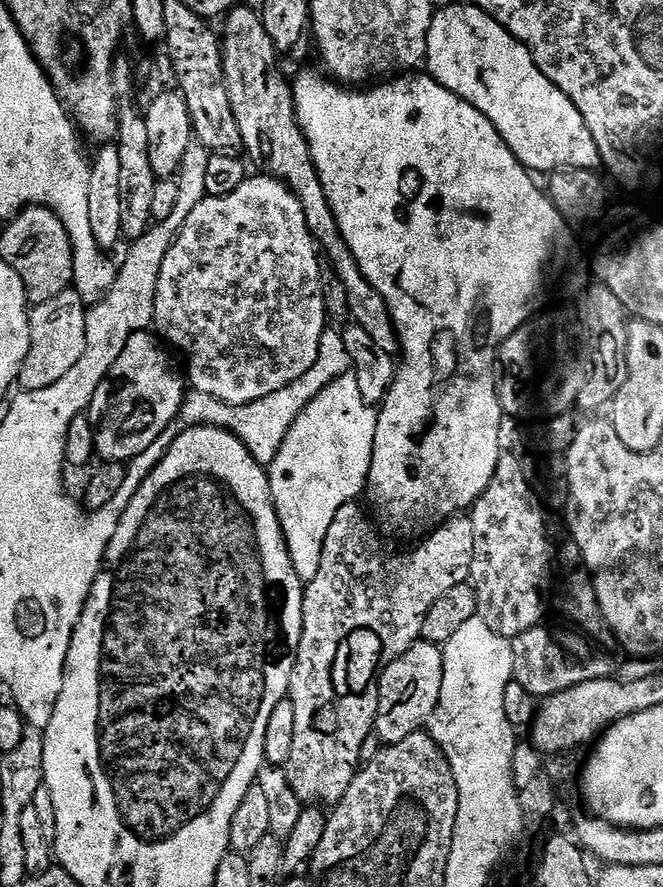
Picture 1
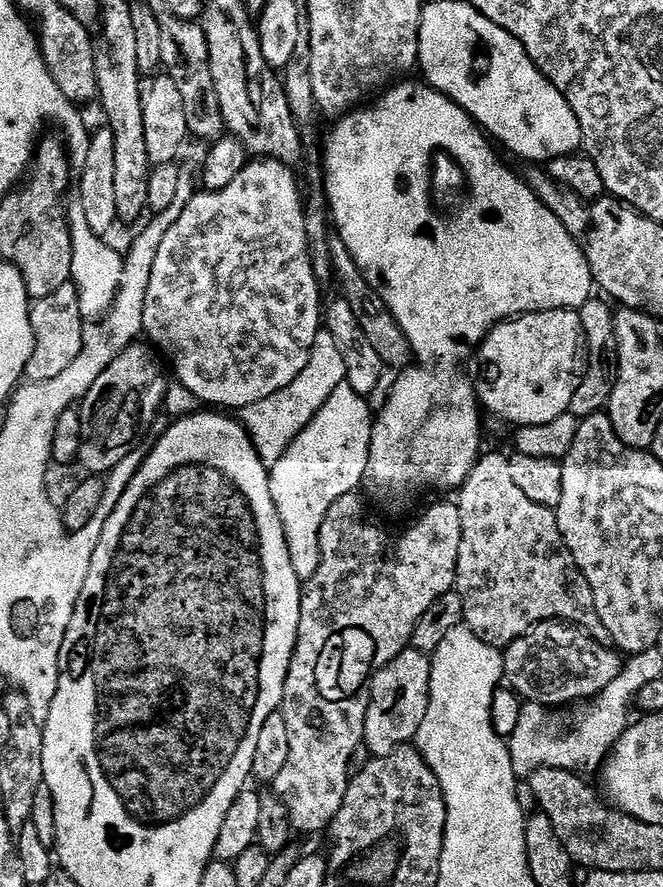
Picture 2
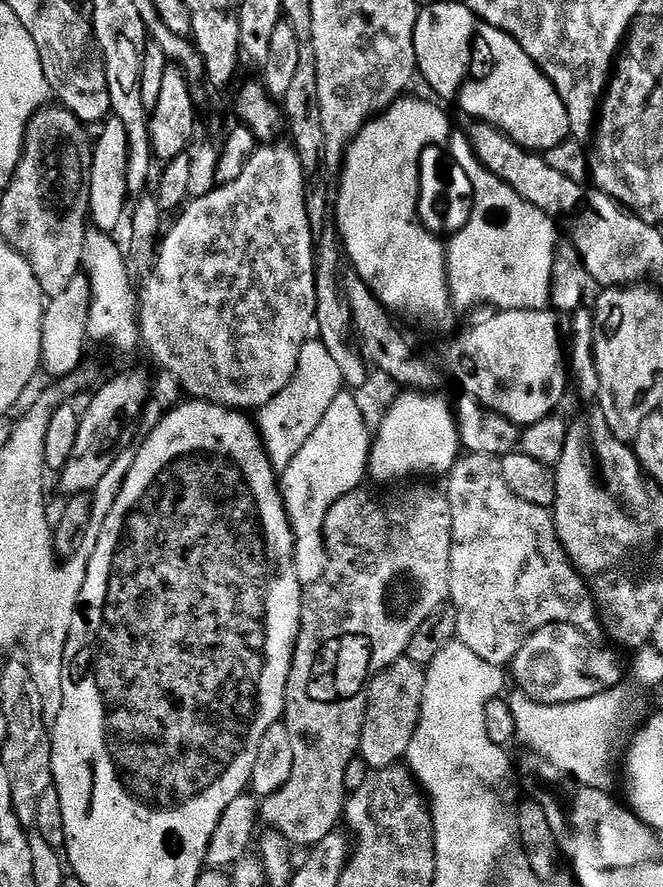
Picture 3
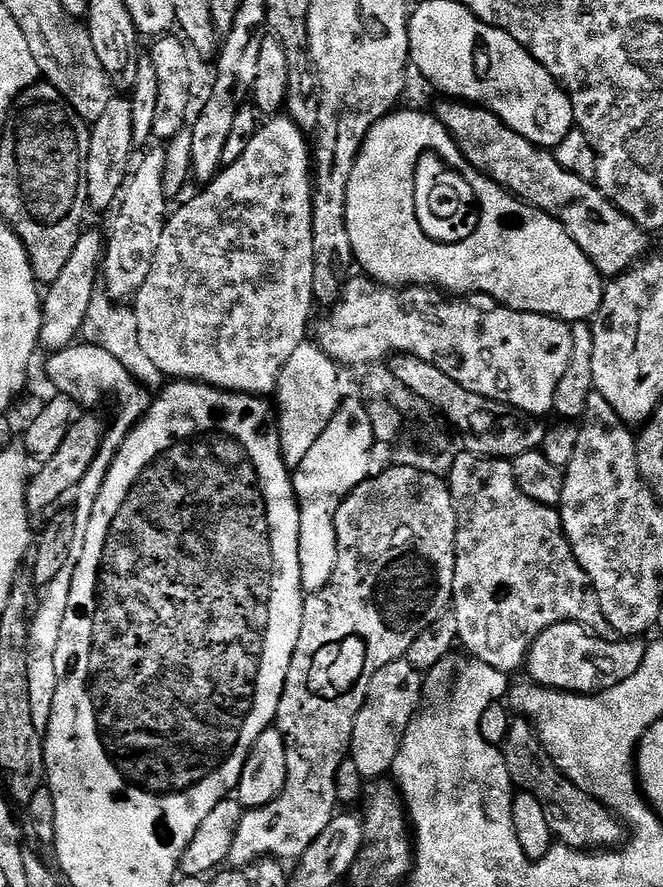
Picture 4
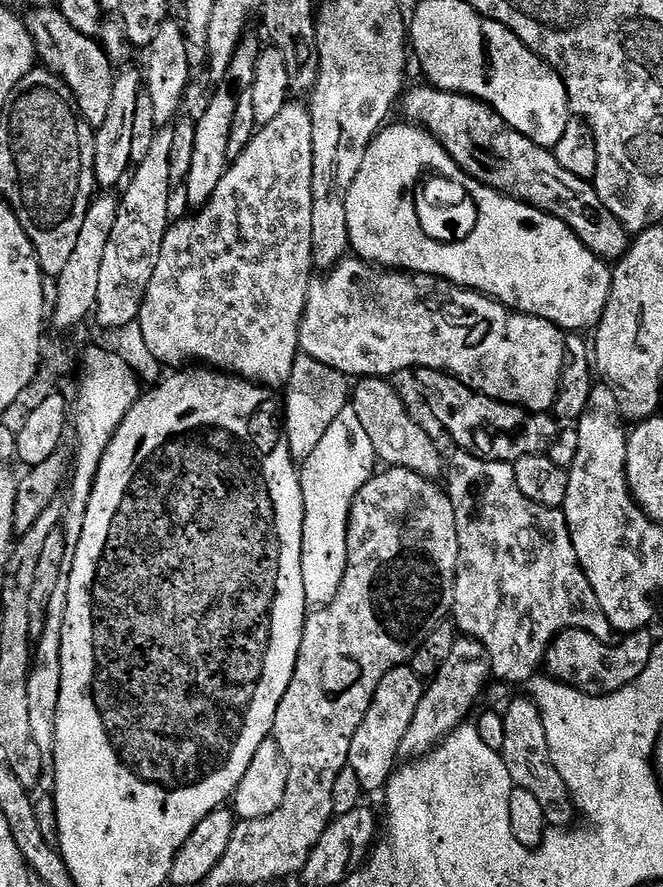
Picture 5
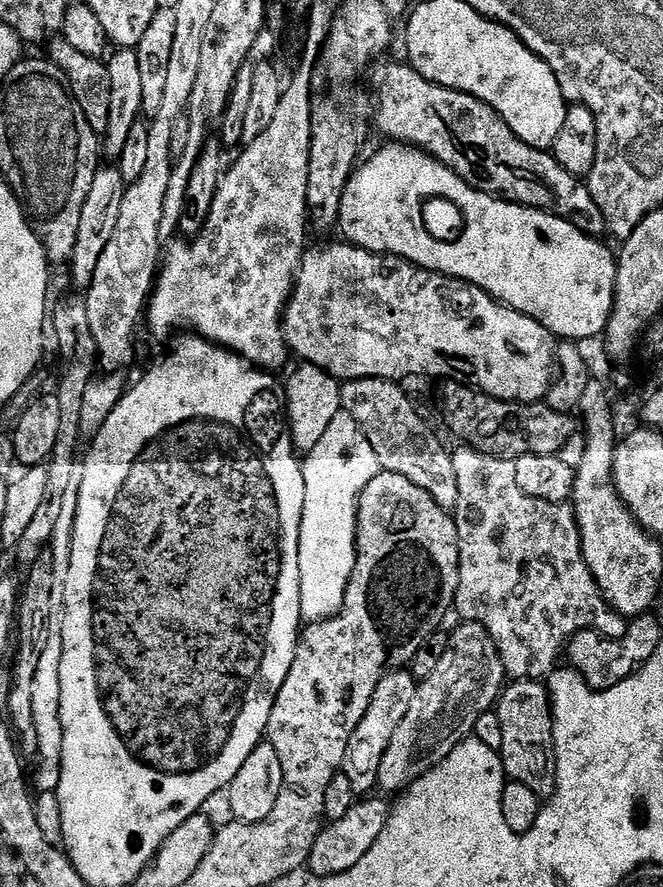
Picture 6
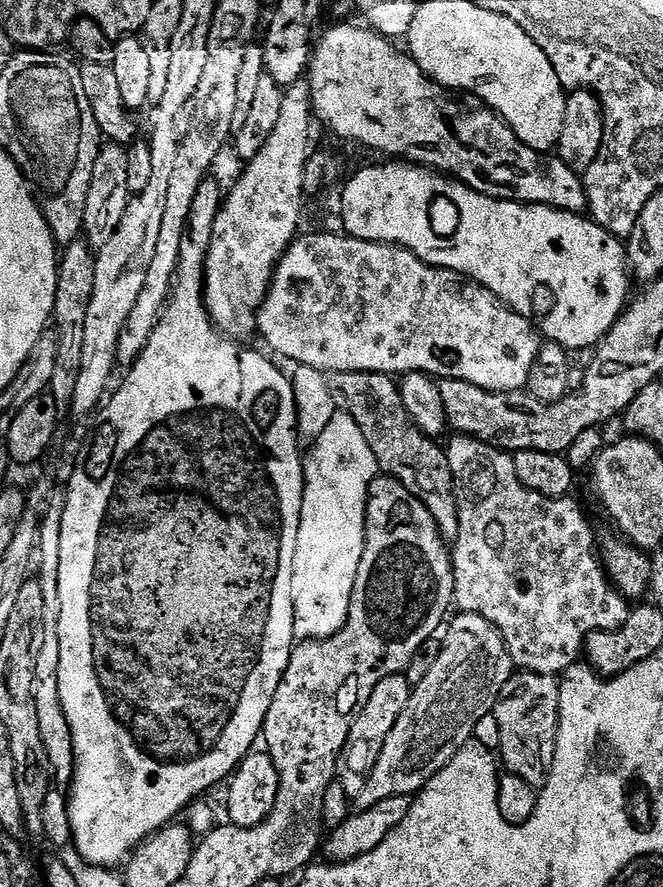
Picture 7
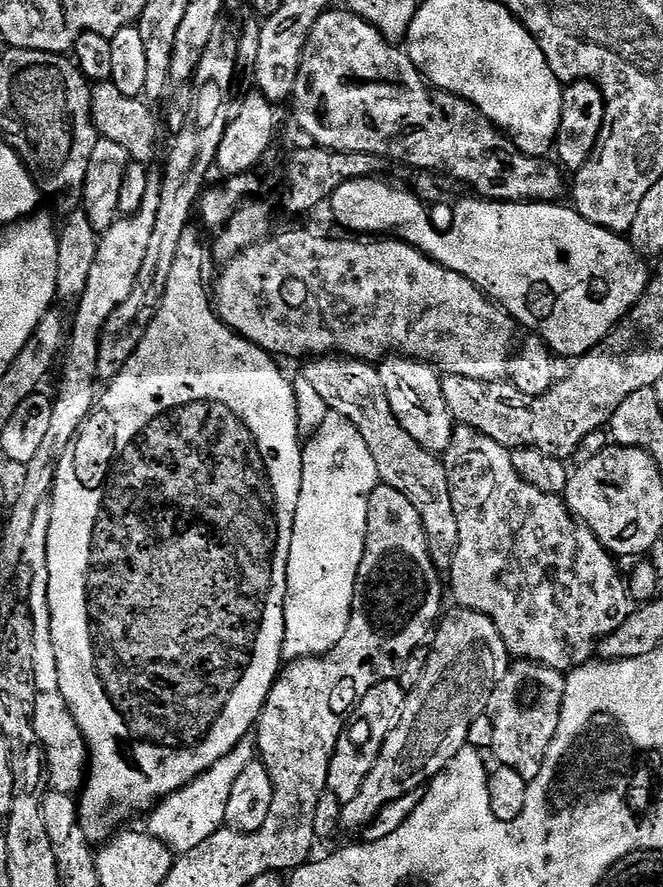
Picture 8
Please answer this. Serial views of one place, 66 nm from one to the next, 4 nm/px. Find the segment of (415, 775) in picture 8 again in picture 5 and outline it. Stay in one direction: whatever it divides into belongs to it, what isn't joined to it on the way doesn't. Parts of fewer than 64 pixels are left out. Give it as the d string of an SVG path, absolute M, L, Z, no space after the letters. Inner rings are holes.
M457 638L454 650L450 650L448 657L440 664L440 669L425 687L424 696L418 702L418 708L414 710L410 728L406 730L400 742L399 755L404 758L416 758L439 744L467 717L464 715L475 706L487 680L490 680L490 665L483 646L475 638Z

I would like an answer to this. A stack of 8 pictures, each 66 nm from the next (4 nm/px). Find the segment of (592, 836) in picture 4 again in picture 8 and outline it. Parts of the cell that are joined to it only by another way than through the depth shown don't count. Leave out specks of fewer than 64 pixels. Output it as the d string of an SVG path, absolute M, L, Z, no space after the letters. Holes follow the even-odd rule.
M517 659L508 669L502 690L495 692L488 703L486 715L492 719L494 728L491 755L496 755L503 767L518 770L518 774L522 774L522 778L529 782L542 770L542 762L550 750L550 742L554 742L554 734L558 730L558 722L562 714L564 678L565 673L548 668L544 664L535 664L533 660Z

